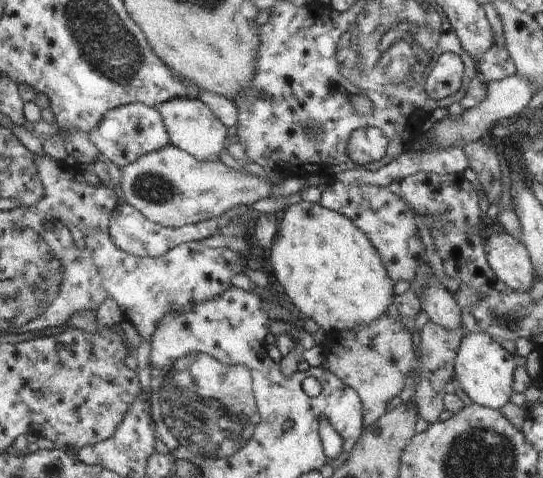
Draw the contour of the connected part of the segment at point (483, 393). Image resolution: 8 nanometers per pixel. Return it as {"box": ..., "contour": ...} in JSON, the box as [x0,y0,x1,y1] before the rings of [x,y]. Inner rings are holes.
{"box":[454,332,515,411],"contour":[[[483,332],[467,333],[454,362],[455,384],[472,403],[497,411],[513,392],[512,374],[515,367],[514,354],[501,349],[490,336]]]}

